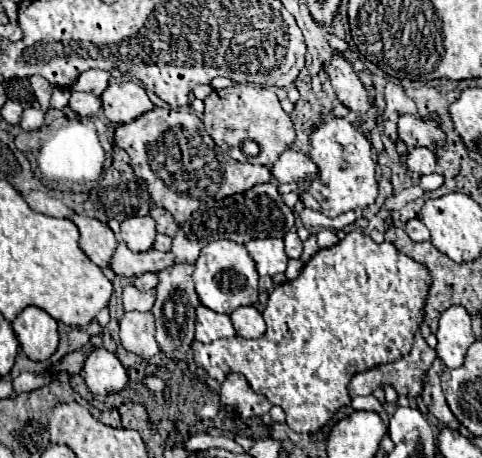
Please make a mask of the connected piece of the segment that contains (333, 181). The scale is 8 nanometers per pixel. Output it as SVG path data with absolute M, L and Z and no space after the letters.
M324 117L312 129L310 139L310 159L316 163L318 173L308 181L308 193L320 203L322 213L334 219L350 209L364 209L374 203L378 195L378 181L370 141L352 123L338 117Z

